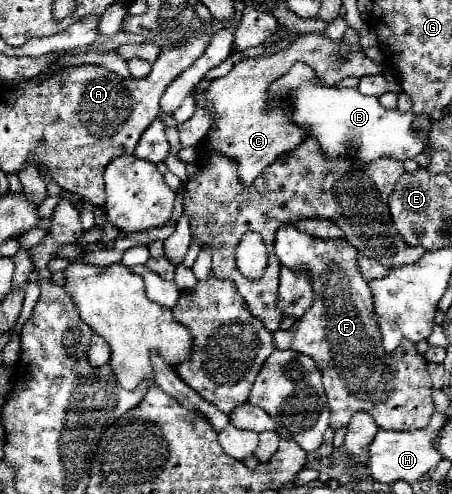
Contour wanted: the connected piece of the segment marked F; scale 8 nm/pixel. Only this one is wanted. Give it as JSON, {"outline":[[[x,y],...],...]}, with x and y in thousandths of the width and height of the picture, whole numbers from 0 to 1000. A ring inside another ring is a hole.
{"outline":[[[637,455],[611,472],[606,508],[628,540],[677,557],[695,589],[690,621],[646,658],[637,682],[631,668],[602,678],[606,702],[659,711],[699,731],[726,804],[730,864],[770,864],[779,840],[805,832],[827,844],[841,868],[942,868],[960,836],[951,800],[956,771],[942,751],[947,735],[912,690],[894,686],[867,715],[845,702],[836,654],[827,650],[827,617],[819,609],[819,581],[796,553],[788,504],[770,488],[704,488],[677,480],[659,472],[655,460]]]}

